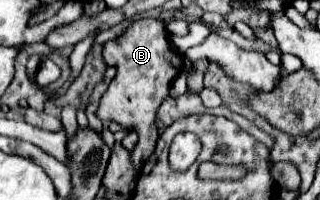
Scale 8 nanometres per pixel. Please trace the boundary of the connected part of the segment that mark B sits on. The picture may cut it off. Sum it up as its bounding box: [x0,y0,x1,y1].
[98,19,184,167]

